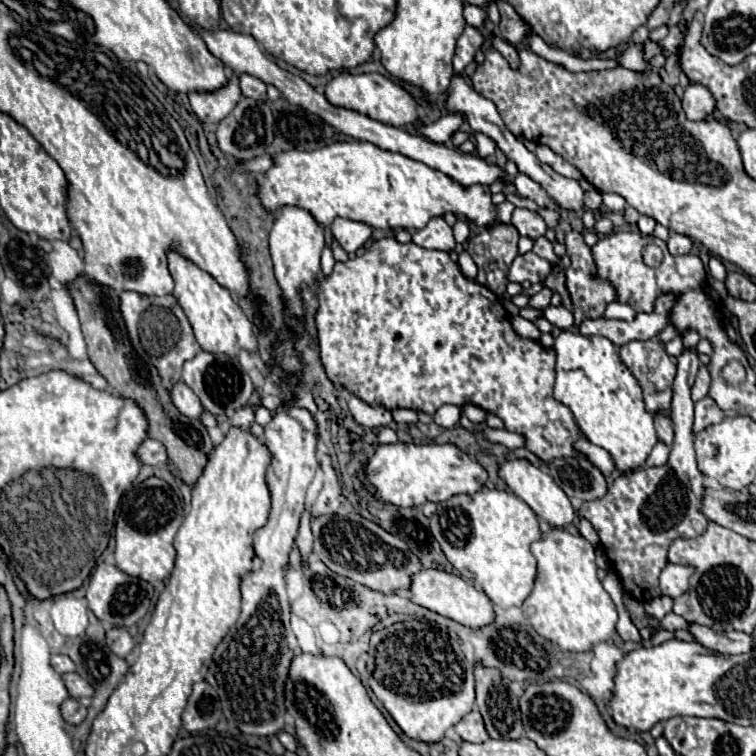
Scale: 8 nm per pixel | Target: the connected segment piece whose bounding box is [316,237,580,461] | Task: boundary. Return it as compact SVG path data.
M384 237L374 241L374 245L368 249L368 253L364 255L356 255L354 259L348 259L346 263L336 263L334 265L334 273L330 277L324 277L320 281L320 295L318 295L320 307L316 313L316 327L318 327L318 343L320 343L320 357L322 363L326 367L328 377L336 383L346 387L348 391L352 391L354 395L358 395L362 401L370 403L370 405L380 405L386 409L414 409L414 411L424 411L434 415L442 405L450 403L450 405L478 405L488 413L498 415L506 429L512 433L518 433L526 439L526 449L532 451L534 455L538 455L540 459L552 461L556 457L580 457L580 453L576 453L572 449L572 443L580 437L578 425L574 423L574 417L570 413L570 409L562 403L558 403L552 397L552 387L554 387L554 363L556 363L556 353L550 349L544 349L538 341L532 339L522 339L514 333L512 325L510 325L510 315L508 311L502 307L502 301L488 291L484 285L466 279L460 271L460 267L450 259L450 255L446 251L430 251L430 249L422 249L414 243L398 243L394 237Z

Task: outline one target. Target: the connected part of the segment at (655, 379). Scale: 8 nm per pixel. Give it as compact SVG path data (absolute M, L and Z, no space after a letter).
M650 339L650 341L632 341L618 349L618 355L622 363L632 371L638 385L644 393L644 405L646 411L652 415L672 415L672 383L676 377L676 365L670 359L670 355L664 349L664 341Z

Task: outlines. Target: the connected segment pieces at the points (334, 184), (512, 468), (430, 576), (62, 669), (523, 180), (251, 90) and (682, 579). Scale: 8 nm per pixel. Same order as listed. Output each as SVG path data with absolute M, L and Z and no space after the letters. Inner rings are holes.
M352 141L334 143L316 151L282 151L272 159L272 167L260 179L260 203L264 203L264 209L278 213L282 207L294 205L312 213L322 227L330 227L336 217L344 217L382 231L416 231L432 217L442 217L446 211L476 221L480 227L496 219L486 185L464 189L448 175L424 163L384 151L372 143Z
M518 459L518 461L506 461L504 465L500 465L500 477L506 481L506 485L536 513L538 519L546 521L550 527L568 527L574 521L574 509L570 505L570 499L566 497L566 493L552 481L552 477L548 473L544 473L542 469L530 465L530 461L526 459Z
M422 569L416 575L412 575L410 601L420 607L426 607L442 617L458 621L460 625L466 625L466 627L484 627L484 625L492 623L492 619L494 619L492 603L482 591L478 591L474 585L466 583L462 577L446 573L446 571L438 571L438 569Z
M52 655L52 669L54 669L56 673L60 673L60 675L72 673L72 671L74 671L74 663L72 663L72 659L66 657L66 655Z
M524 173L516 175L514 187L516 187L516 191L518 191L520 197L532 199L538 207L552 207L552 199L548 197L548 193L536 181L532 181L530 177L526 177Z
M242 73L240 75L240 89L250 99L266 101L266 85L260 79L256 79L256 77L248 75L248 73Z
M668 563L664 567L664 571L660 573L660 591L662 591L662 595L674 597L674 599L680 597L688 589L688 579L690 579L690 567Z

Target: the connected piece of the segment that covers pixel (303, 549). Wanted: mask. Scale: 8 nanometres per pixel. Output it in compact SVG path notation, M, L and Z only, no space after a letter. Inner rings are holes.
M309 511L304 512L299 525L298 537L300 538L297 540L297 545L302 557L303 568L307 568L309 556L313 551L313 535L310 527L310 519L311 513Z

